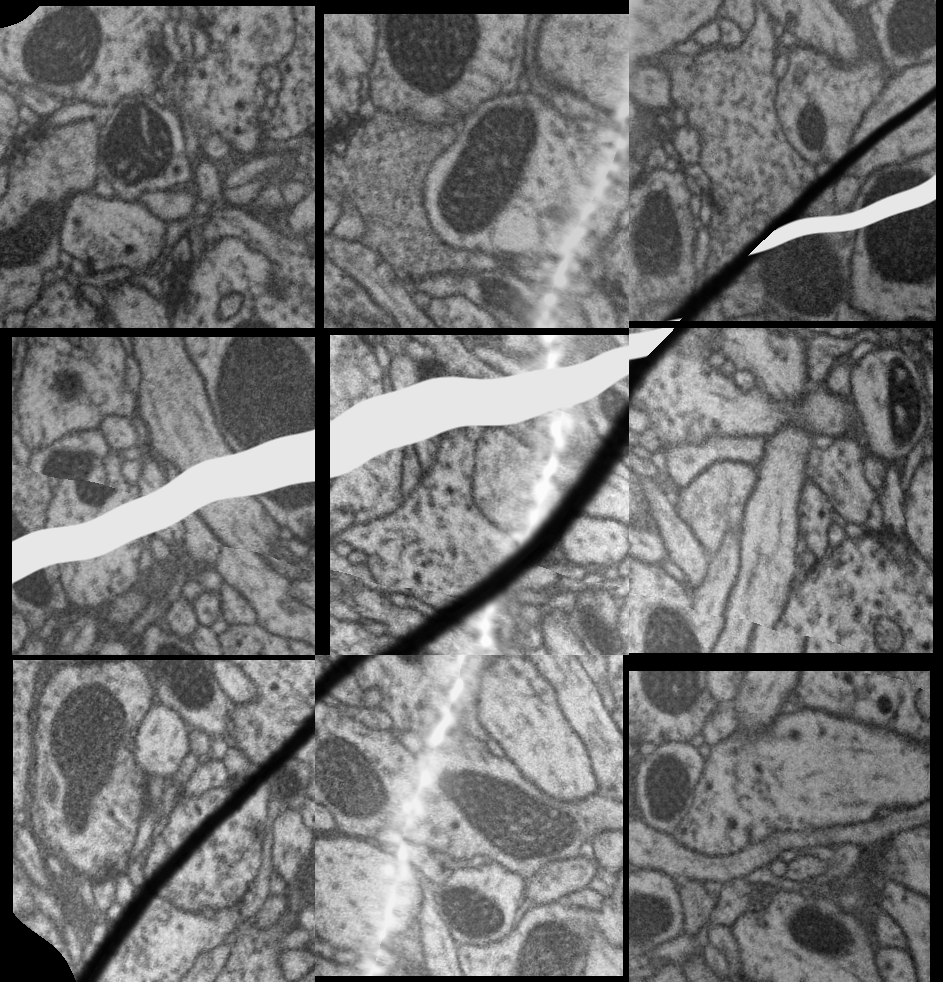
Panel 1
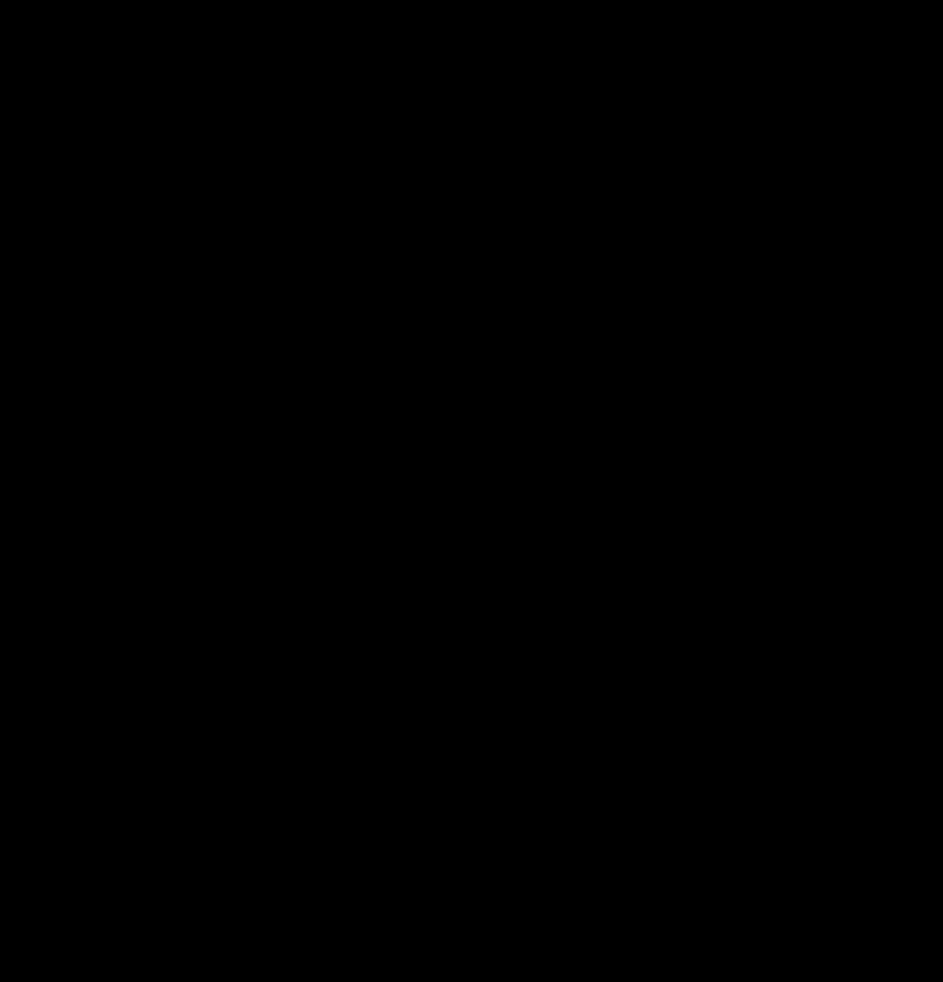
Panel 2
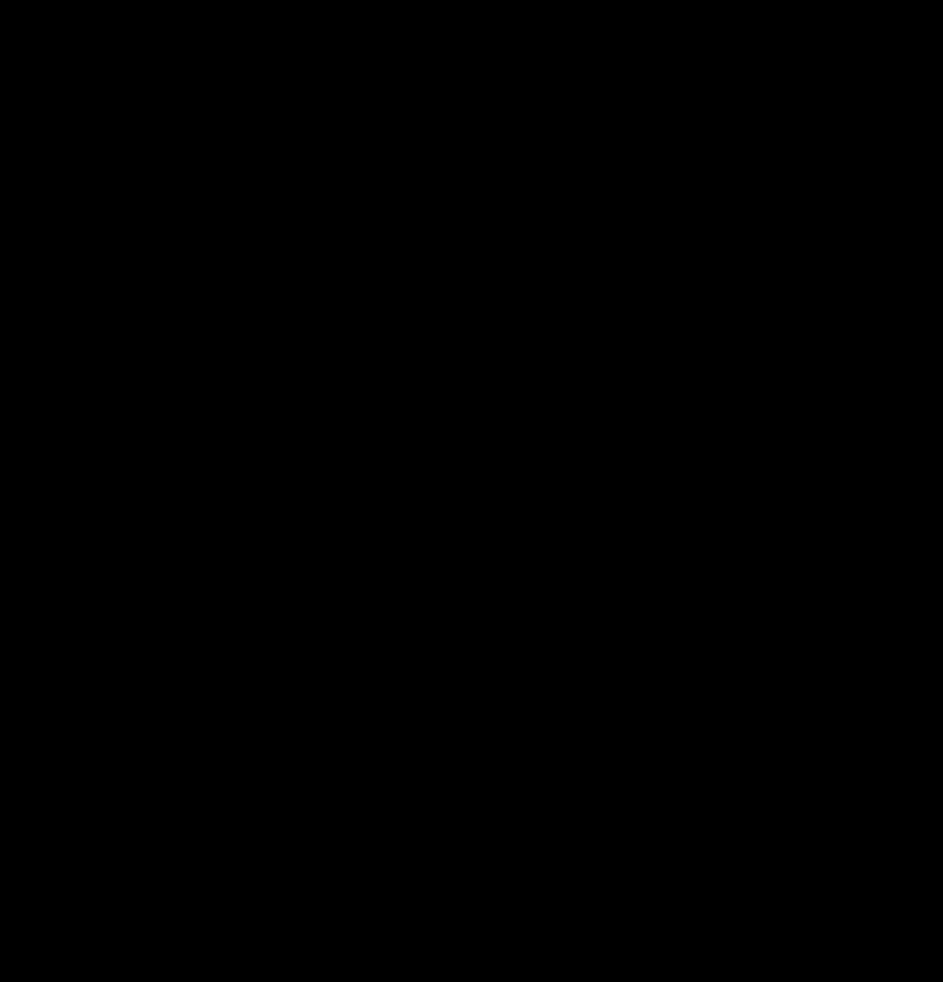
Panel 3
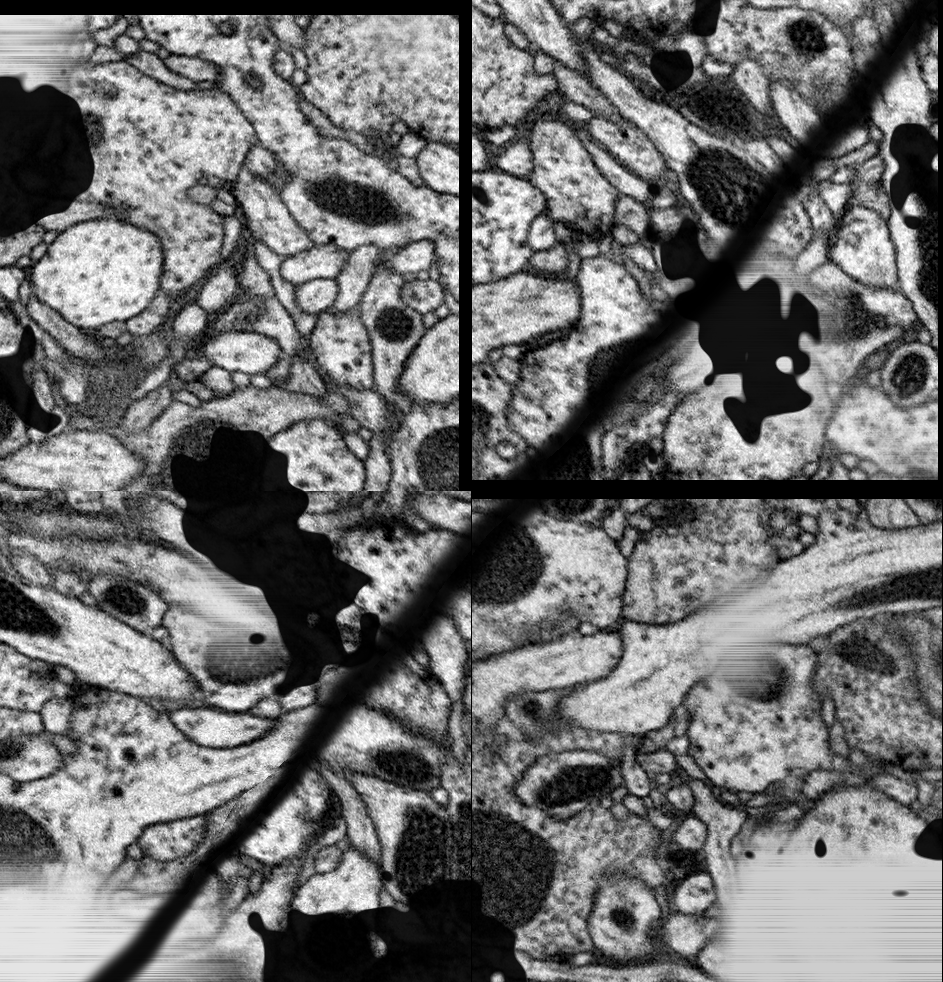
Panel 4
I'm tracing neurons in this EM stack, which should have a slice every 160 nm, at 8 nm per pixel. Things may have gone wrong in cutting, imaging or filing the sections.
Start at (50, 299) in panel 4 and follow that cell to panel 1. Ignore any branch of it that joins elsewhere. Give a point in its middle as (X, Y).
(359, 897)

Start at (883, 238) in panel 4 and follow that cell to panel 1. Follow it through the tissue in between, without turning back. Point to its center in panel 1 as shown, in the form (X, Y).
(142, 147)

